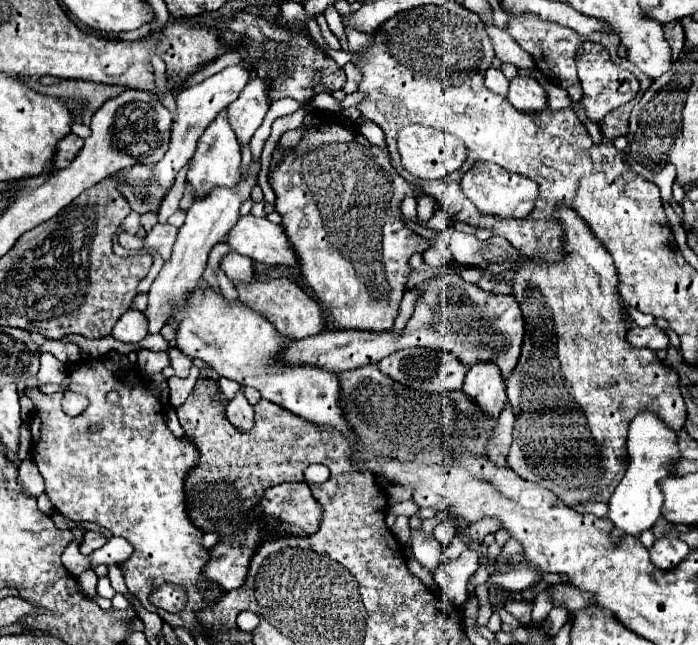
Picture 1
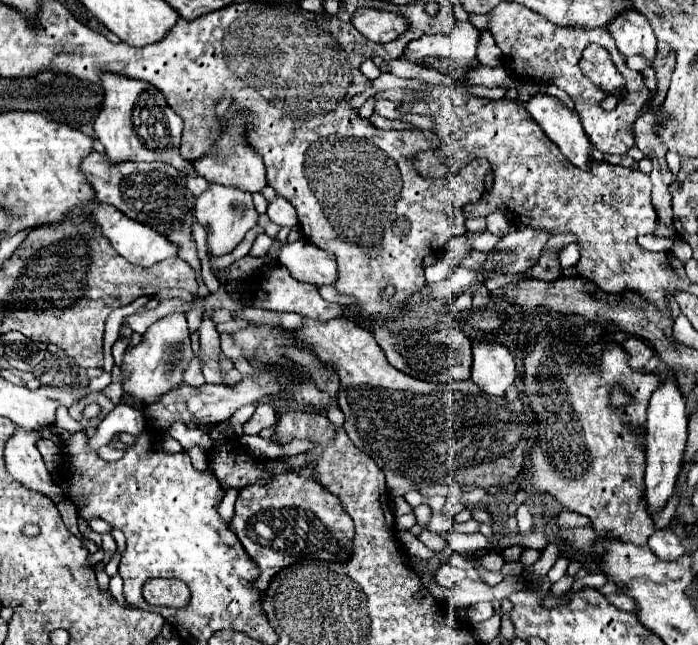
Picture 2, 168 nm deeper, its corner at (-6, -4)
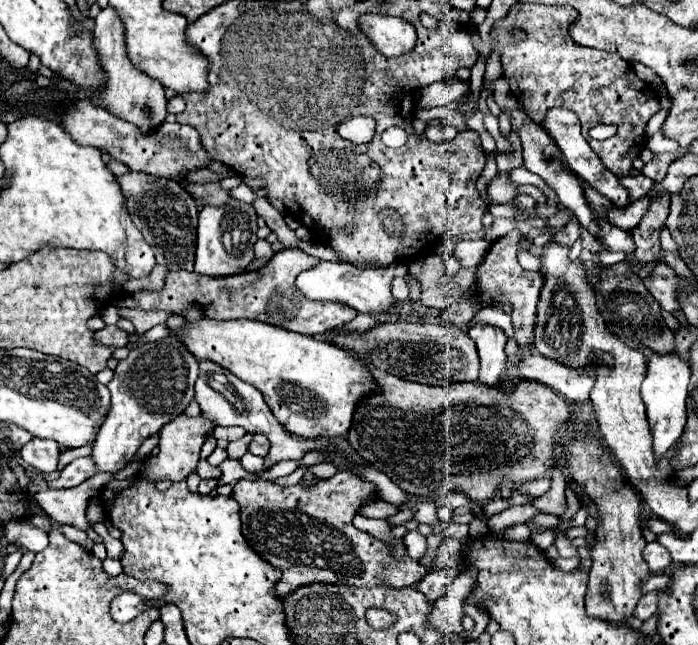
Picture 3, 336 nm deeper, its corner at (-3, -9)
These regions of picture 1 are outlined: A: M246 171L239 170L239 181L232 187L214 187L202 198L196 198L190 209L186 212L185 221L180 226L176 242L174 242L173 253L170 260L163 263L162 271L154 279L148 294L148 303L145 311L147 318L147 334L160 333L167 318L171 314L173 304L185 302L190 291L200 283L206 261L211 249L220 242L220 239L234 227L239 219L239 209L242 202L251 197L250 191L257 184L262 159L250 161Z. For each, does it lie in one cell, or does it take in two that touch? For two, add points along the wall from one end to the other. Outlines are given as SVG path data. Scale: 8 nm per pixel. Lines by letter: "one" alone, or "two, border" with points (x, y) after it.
A: one

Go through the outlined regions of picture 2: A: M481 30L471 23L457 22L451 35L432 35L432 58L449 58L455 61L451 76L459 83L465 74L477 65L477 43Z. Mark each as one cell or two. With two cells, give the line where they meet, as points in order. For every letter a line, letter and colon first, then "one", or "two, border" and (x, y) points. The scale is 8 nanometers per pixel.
A: one

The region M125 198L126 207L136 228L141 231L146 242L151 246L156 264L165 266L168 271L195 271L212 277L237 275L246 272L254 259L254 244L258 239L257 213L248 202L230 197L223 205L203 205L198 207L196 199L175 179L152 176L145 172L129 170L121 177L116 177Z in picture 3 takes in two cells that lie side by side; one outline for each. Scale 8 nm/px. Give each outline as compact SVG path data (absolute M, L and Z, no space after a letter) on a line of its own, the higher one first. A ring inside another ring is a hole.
M129 170L116 177L125 198L126 207L136 228L151 246L156 264L168 271L194 271L196 235L200 209L196 199L175 179L152 176L145 172Z
M230 197L223 205L199 207L194 271L212 277L246 272L254 259L254 244L258 239L257 213L248 202Z

